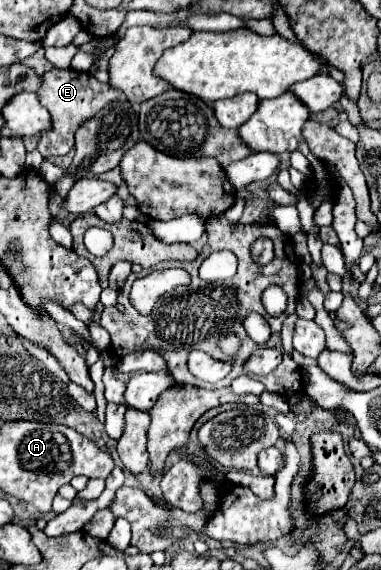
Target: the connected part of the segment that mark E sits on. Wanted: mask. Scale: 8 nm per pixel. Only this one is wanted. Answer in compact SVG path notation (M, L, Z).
M52 68L50 72L42 74L42 78L44 78L44 88L40 88L38 98L52 116L52 130L48 134L42 134L38 142L38 150L44 158L68 154L74 148L74 132L78 130L78 126L88 116L94 116L98 110L102 110L108 102L124 96L120 90L98 82L92 74L78 72L74 68L62 68L62 70Z

